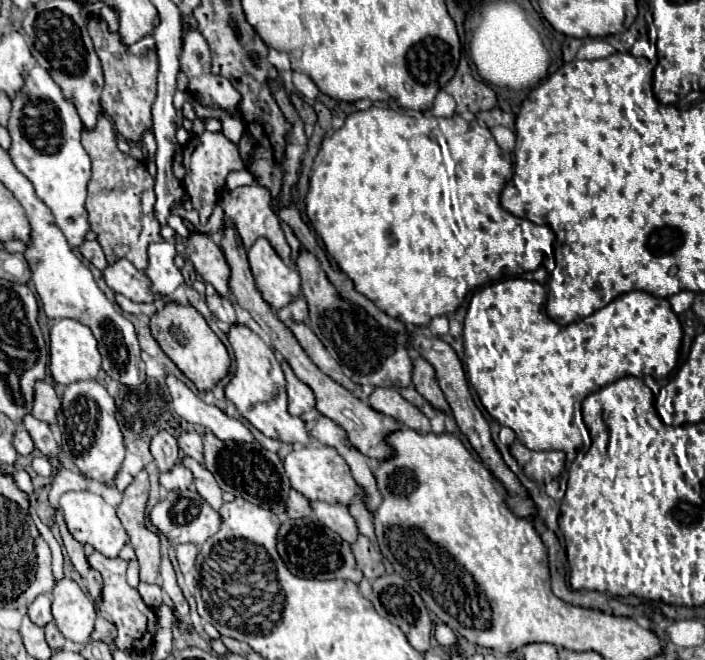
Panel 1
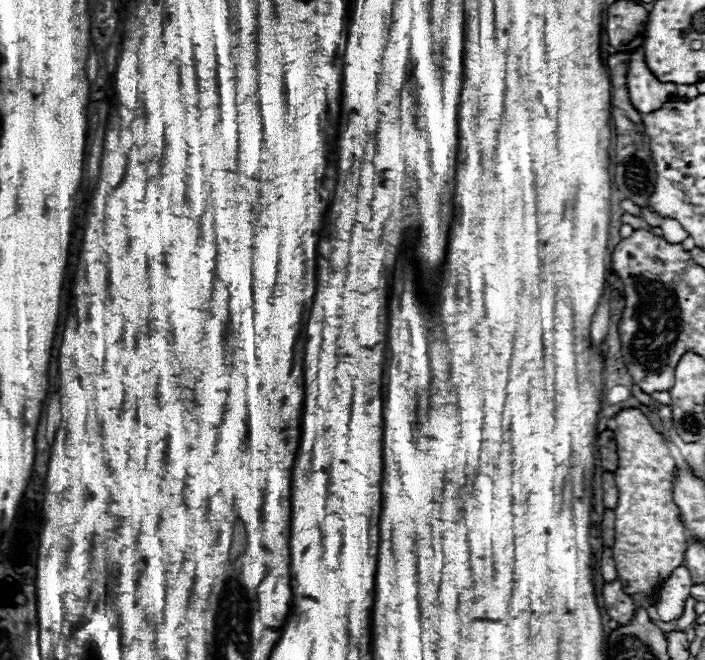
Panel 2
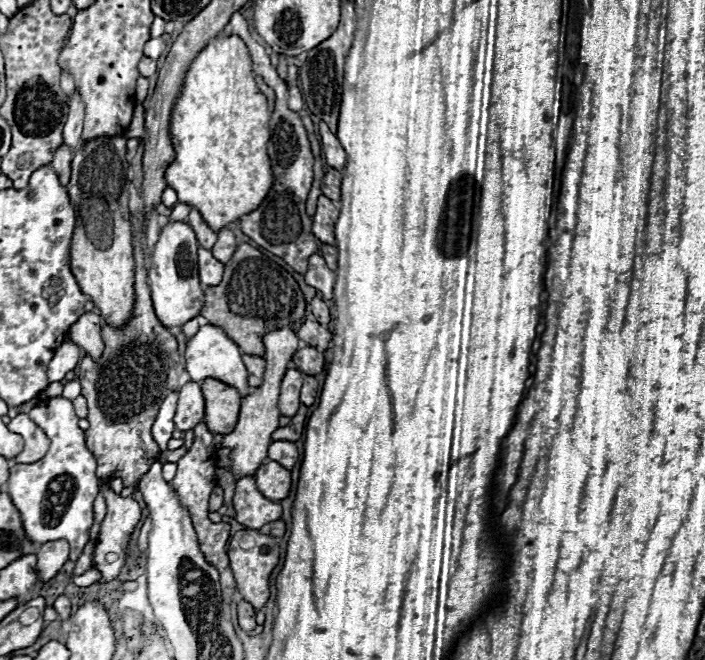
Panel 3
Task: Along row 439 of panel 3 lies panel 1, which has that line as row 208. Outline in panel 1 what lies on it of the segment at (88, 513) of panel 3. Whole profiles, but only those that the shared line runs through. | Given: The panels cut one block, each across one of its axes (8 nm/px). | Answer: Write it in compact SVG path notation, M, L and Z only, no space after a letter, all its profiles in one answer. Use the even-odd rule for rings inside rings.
M40 66L32 68L24 80L20 94L16 94L16 98L12 100L12 112L10 112L10 122L8 122L8 132L12 138L10 158L14 166L34 184L36 196L50 208L54 216L54 224L62 230L62 234L66 236L72 248L80 246L84 240L84 234L90 230L88 214L84 208L86 184L90 180L90 158L80 144L80 130L82 130L82 120L72 100L68 100L60 92L60 86L52 80L52 76L48 76L46 68L40 68Z

